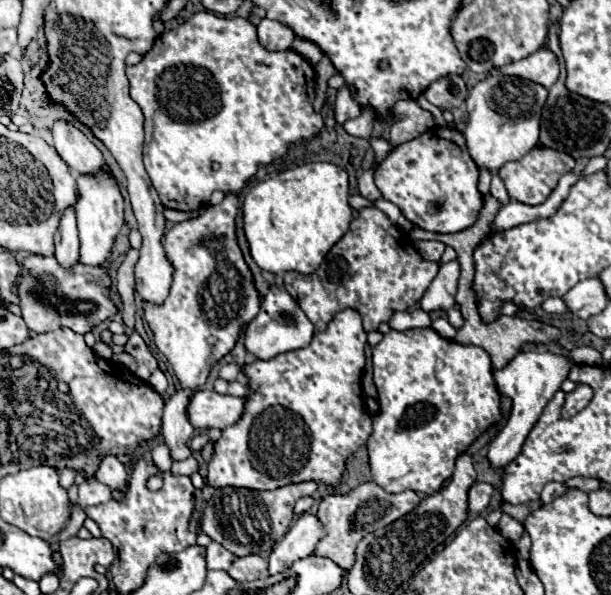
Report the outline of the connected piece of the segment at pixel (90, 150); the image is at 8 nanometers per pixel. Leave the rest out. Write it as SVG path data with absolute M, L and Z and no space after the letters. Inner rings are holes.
M58 121L52 127L54 149L68 163L68 167L80 175L98 175L102 171L110 171L102 153L94 143L86 139L86 135L66 121Z

